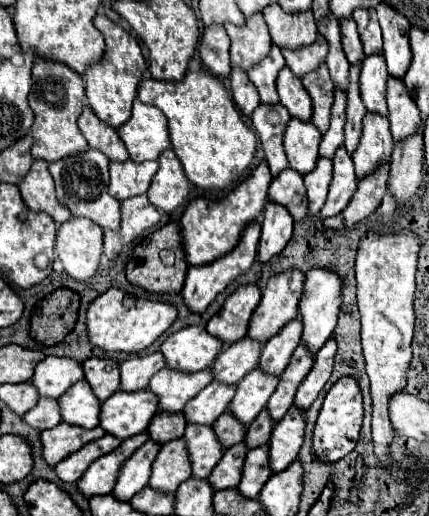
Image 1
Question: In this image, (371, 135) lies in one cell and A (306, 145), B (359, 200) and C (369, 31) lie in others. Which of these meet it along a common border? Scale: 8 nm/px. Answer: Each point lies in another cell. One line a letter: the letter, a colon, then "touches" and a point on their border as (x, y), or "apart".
A: apart
B: touches (372, 172)
C: apart

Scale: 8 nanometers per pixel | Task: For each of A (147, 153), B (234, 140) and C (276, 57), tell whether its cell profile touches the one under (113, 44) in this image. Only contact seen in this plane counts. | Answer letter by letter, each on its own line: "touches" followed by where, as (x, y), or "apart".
A: touches (130, 114)
B: touches (138, 87)
C: apart

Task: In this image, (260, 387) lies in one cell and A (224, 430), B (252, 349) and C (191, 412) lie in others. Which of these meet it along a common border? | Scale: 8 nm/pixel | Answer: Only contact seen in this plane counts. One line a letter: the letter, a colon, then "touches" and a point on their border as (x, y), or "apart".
A: touches (237, 417)
B: touches (246, 374)
C: touches (233, 397)

